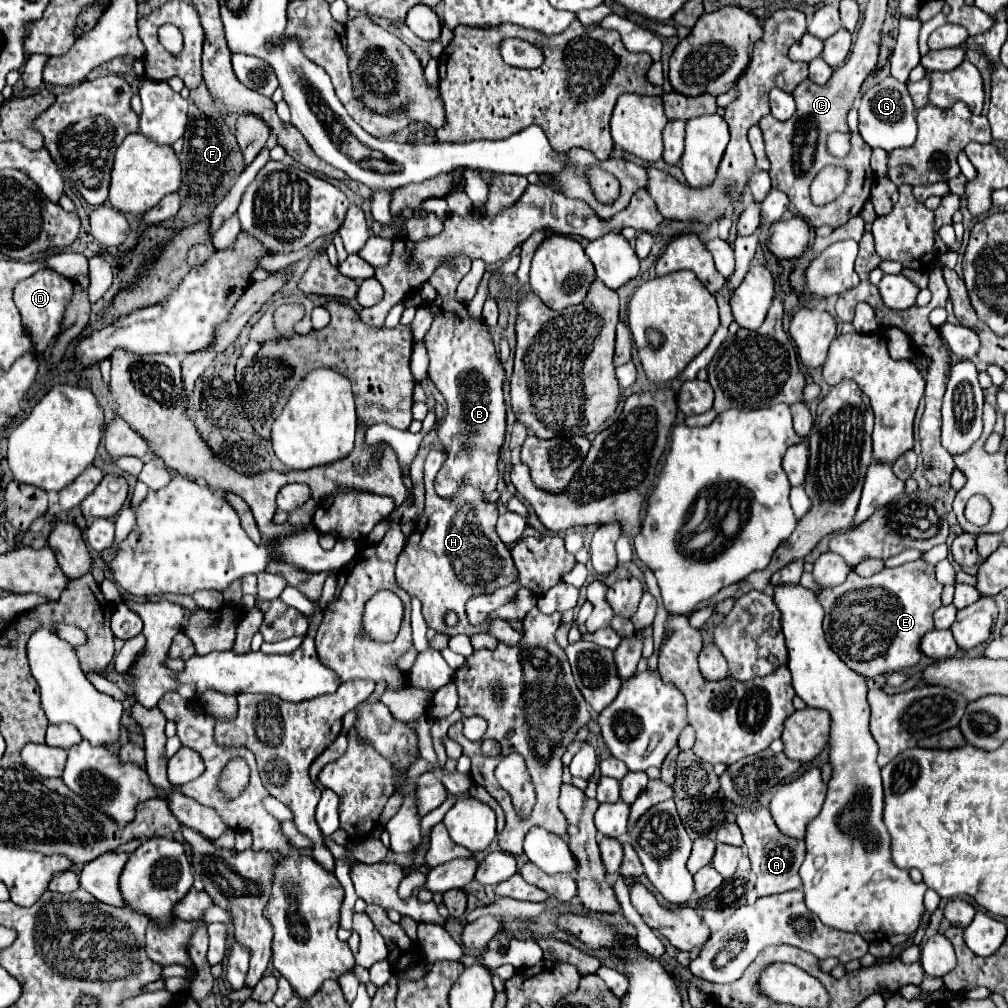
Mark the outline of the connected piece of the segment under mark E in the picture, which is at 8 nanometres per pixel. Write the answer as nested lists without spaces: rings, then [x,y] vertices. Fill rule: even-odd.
[[[924,559],[904,563],[894,569],[882,569],[872,577],[860,577],[854,569],[848,573],[846,581],[832,589],[822,589],[818,601],[824,607],[824,633],[828,645],[838,653],[838,657],[856,673],[866,677],[876,677],[884,673],[902,671],[920,663],[920,641],[934,629],[932,615],[942,605],[940,593],[942,585],[936,581],[936,567]]]

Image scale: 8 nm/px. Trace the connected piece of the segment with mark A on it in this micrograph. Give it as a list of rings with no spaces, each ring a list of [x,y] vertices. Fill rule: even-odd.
[[[766,807],[742,809],[736,817],[736,823],[742,829],[744,843],[746,843],[746,849],[748,849],[748,857],[752,861],[752,871],[756,875],[758,897],[798,889],[802,885],[798,869],[800,869],[800,865],[804,861],[804,853],[806,853],[804,841],[796,841],[796,839],[790,839],[790,837],[782,835],[778,831],[776,823],[772,821],[772,815]]]

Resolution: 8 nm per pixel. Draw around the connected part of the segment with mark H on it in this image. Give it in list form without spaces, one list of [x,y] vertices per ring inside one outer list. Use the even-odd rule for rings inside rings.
[[[430,451],[426,457],[426,511],[424,517],[414,525],[414,533],[398,557],[396,581],[402,589],[422,601],[424,619],[438,633],[464,633],[472,637],[476,633],[488,633],[488,625],[470,625],[466,617],[466,603],[476,595],[492,593],[504,585],[514,583],[516,567],[512,563],[510,549],[500,541],[496,533],[496,505],[484,503],[484,495],[468,485],[448,499],[436,495],[434,479],[444,459],[444,451]],[[446,611],[456,611],[460,617],[460,623],[454,629],[444,625]]]

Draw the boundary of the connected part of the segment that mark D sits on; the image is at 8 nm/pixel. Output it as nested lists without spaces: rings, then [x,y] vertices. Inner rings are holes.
[[[48,267],[36,271],[32,277],[22,279],[14,285],[12,299],[14,299],[14,303],[16,303],[16,307],[22,315],[22,325],[28,331],[36,351],[46,351],[56,343],[56,339],[62,331],[64,311],[66,311],[68,303],[72,301],[72,295],[74,295],[72,279],[68,279],[64,275],[58,275],[56,271],[52,271]]]

